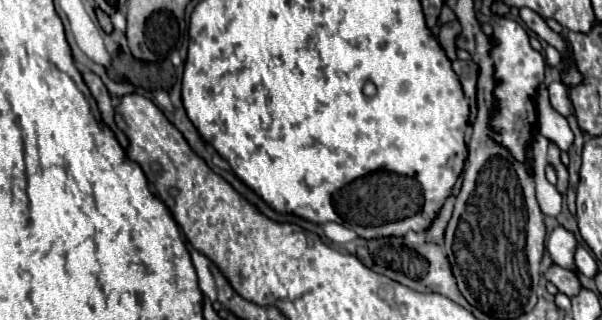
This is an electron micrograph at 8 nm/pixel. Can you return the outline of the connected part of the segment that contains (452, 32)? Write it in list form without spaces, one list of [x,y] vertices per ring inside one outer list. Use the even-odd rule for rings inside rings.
[[[454,21],[454,23],[446,23],[446,25],[442,25],[440,35],[438,35],[438,41],[440,41],[440,45],[442,45],[442,49],[446,51],[446,55],[448,55],[450,61],[456,59],[454,37],[456,37],[458,33],[460,33],[460,25],[458,25],[458,21]]]

